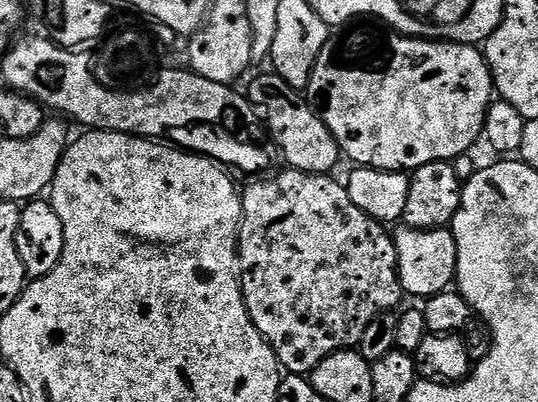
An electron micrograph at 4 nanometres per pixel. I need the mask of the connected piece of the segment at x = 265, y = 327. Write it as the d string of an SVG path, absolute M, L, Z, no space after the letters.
M286 171L243 188L237 262L241 293L255 330L263 334L288 375L308 377L323 358L356 349L363 330L371 326L375 317L394 311L396 304L403 300L403 293L390 229L363 214L351 202L351 194L347 194L340 179L332 180L334 177L329 174Z

